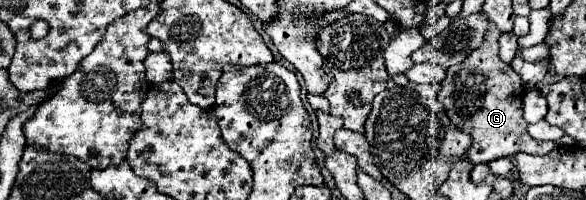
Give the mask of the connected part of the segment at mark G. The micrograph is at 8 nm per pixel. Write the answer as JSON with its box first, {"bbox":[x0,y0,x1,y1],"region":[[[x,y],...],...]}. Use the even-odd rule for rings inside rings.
{"bbox":[438,21,556,165],"region":[[[490,21],[484,43],[474,49],[462,63],[446,69],[446,79],[438,91],[438,99],[444,105],[450,121],[472,137],[468,159],[474,165],[500,157],[512,157],[520,151],[546,155],[556,147],[554,141],[534,141],[528,135],[528,123],[522,117],[522,95],[524,85],[520,77],[508,63],[498,57],[498,27]]]}

